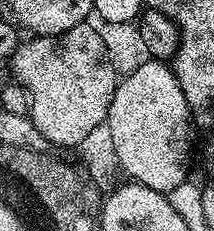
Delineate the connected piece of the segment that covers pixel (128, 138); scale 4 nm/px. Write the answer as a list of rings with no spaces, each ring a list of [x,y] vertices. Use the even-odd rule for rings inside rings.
[[[151,59],[138,67],[136,71],[125,74],[119,80],[114,91],[113,101],[109,107],[106,128],[112,137],[118,164],[137,184],[151,187],[152,190],[169,194],[170,191],[185,182],[188,178],[190,163],[190,113],[192,107],[184,98],[183,89],[174,75],[173,68],[157,59]]]

